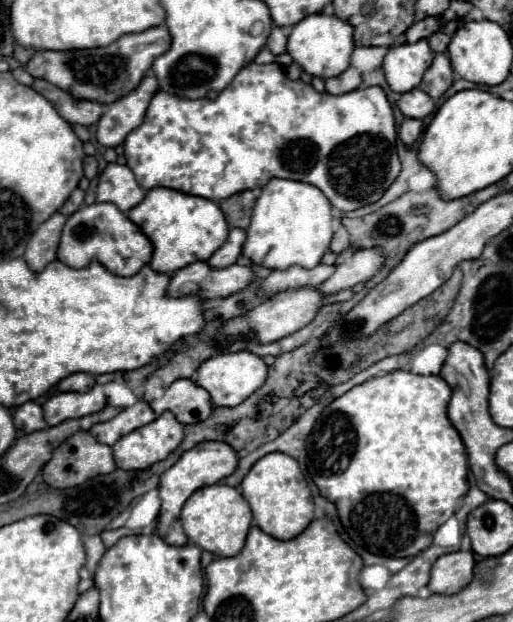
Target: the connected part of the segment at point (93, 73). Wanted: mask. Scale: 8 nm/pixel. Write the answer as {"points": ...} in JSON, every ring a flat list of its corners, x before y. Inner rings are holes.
{"points":[[155,26,139,34,123,34,119,40,115,40,113,44,105,48,69,50,69,52,53,52,53,50,37,52,25,68,33,78,43,78,59,86,61,90,71,92,75,98,111,104,117,98,121,98,129,88,133,88,135,80,131,80,131,68,133,68,133,60,139,60,137,54,141,52,141,48,149,50,149,62,147,62,147,68,149,68,151,62,159,54,163,54,169,46,171,46,171,36,167,28]]}

